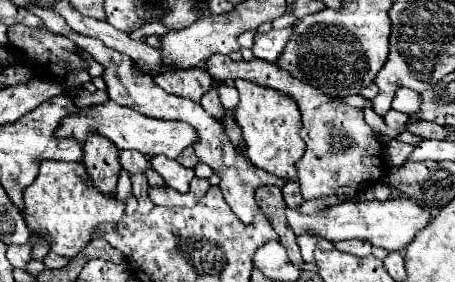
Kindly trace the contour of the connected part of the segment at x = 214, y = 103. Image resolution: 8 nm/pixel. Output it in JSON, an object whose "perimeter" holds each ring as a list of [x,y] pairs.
{"perimeter":[[[214,81],[214,87],[212,87],[204,97],[202,97],[200,105],[202,105],[210,115],[214,115],[214,119],[218,119],[220,123],[222,123],[222,119],[226,119],[226,115],[228,115],[228,111],[226,111],[226,109],[222,107],[222,103],[220,103],[216,81]]]}

